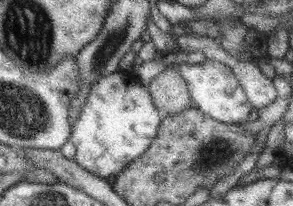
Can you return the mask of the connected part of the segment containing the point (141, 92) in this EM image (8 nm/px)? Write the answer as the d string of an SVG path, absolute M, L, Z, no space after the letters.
M117 70L107 76L101 76L97 81L91 83L83 108L79 111L77 119L73 121L69 138L75 146L75 154L72 159L77 162L77 166L81 166L87 172L102 179L112 174L116 175L127 163L147 150L157 134L161 119L158 110L151 101L149 89L141 83L137 83L133 74Z

